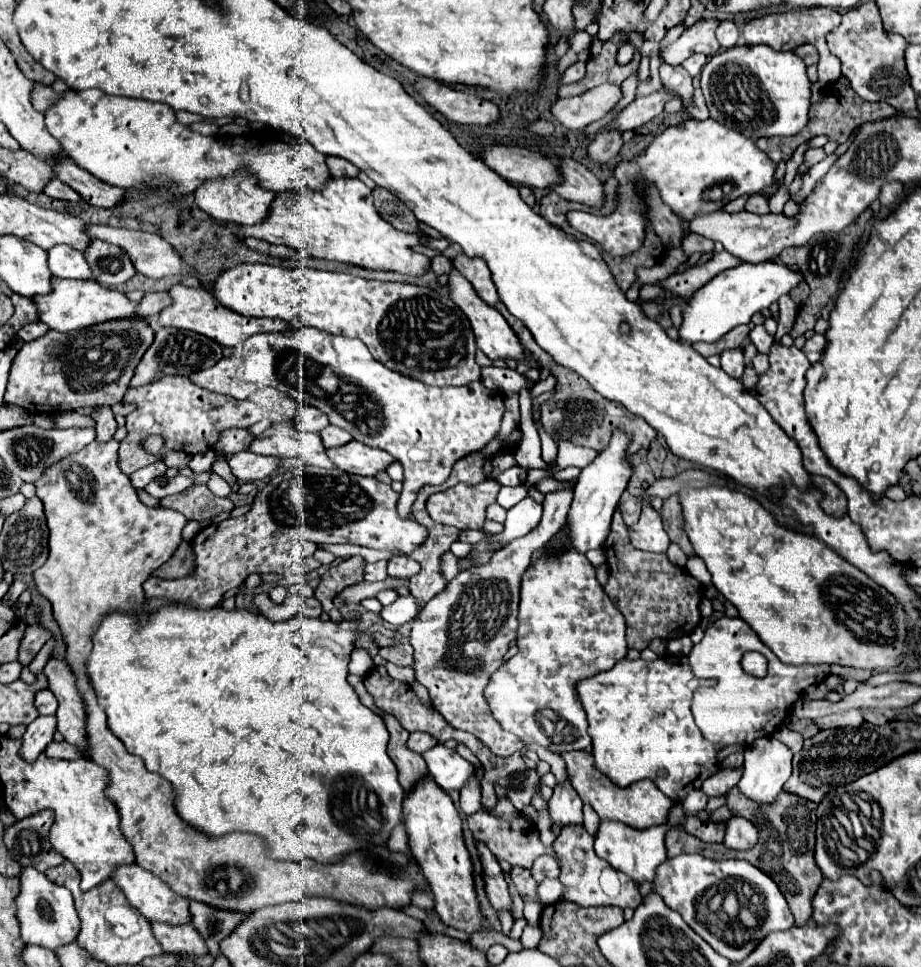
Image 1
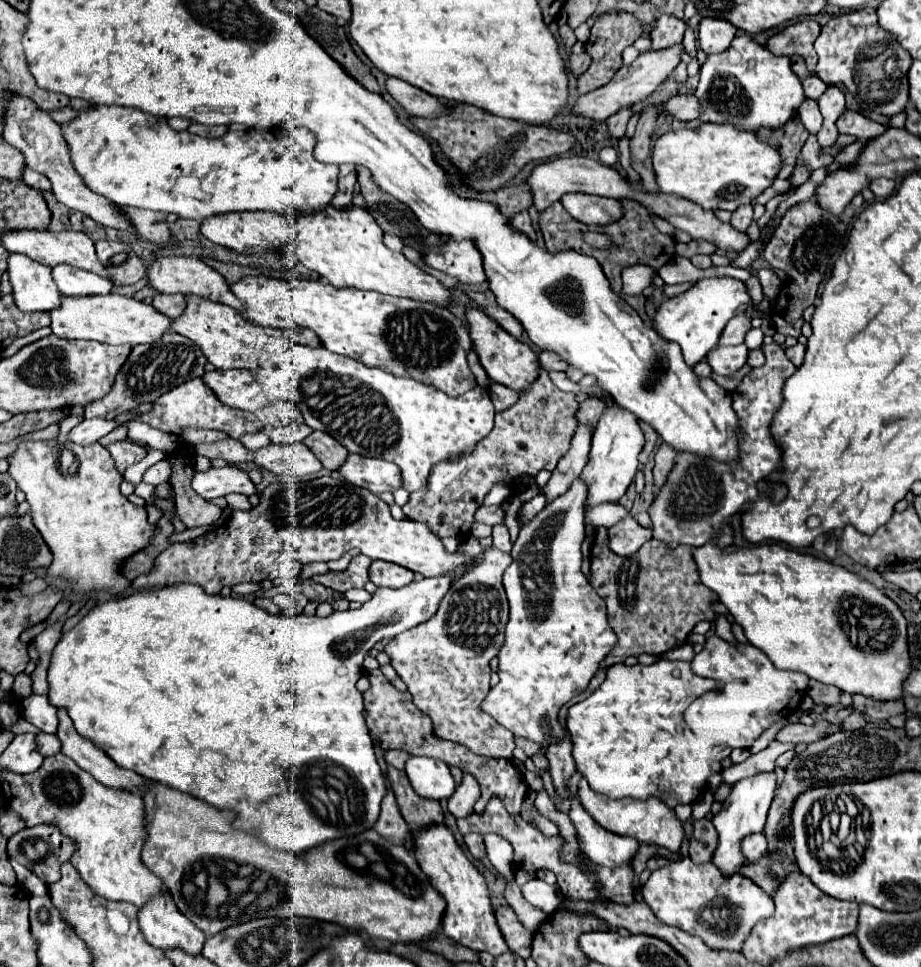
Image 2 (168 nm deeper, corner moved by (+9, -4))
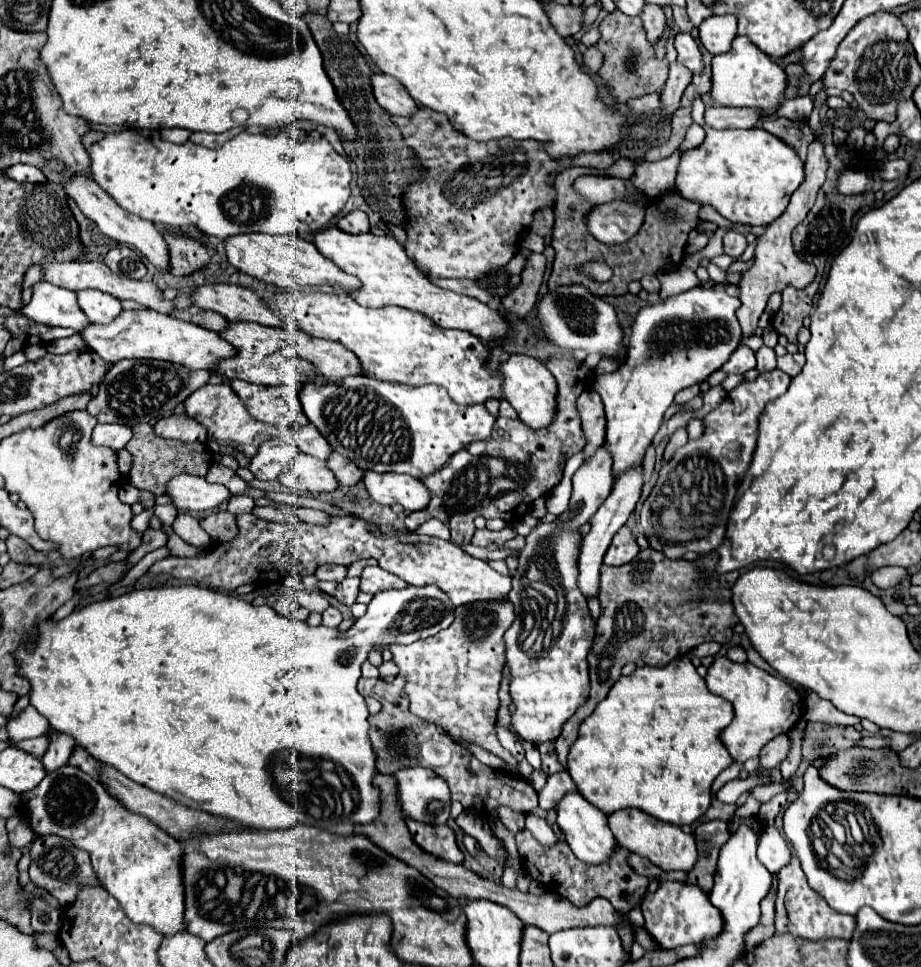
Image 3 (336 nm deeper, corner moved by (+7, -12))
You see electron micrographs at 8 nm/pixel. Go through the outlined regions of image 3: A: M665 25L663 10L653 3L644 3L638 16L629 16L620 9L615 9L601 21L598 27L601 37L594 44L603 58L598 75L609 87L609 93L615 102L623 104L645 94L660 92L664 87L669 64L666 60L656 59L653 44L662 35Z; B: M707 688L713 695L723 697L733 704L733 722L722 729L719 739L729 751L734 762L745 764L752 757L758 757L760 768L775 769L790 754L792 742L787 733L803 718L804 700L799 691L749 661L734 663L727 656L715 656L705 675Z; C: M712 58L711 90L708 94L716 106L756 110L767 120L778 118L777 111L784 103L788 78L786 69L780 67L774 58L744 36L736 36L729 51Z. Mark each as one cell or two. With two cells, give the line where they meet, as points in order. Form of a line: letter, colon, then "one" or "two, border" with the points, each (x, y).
A: two, border (638, 15), (646, 32), (646, 37), (652, 44)
B: two, border (786, 734), (784, 732), (779, 733), (767, 742), (759, 751), (758, 757)
C: one

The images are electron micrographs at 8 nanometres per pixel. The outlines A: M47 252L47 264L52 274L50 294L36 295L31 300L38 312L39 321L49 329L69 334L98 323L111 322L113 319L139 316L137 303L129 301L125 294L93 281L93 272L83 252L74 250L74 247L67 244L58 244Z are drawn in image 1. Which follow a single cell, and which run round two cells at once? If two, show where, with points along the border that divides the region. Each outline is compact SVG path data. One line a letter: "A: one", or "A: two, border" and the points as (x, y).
A: two, border (52, 276), (72, 278), (92, 280)

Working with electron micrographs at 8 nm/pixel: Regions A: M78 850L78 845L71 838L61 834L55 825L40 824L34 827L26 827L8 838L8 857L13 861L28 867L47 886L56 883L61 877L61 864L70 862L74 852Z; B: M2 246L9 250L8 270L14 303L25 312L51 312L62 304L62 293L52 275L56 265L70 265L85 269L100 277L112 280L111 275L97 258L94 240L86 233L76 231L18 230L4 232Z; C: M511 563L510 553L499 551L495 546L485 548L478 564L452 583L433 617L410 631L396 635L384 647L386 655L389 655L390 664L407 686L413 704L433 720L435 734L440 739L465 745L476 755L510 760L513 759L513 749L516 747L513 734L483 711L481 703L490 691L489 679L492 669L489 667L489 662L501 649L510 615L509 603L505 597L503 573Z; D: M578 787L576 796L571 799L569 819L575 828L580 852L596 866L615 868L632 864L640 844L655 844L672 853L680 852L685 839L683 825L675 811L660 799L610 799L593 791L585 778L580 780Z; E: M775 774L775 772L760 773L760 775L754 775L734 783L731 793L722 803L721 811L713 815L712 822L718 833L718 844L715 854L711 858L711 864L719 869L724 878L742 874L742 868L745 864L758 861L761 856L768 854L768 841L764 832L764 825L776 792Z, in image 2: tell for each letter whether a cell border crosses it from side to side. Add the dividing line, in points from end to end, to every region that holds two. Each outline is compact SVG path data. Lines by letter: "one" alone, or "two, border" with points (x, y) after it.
A: one
B: two, border (10, 254), (12, 252), (24, 254), (37, 262), (52, 267)
C: one
D: two, border (576, 795), (580, 804), (602, 826), (617, 834), (632, 836), (640, 843)
E: two, border (763, 832), (757, 831), (747, 834), (740, 841), (741, 852), (749, 861)

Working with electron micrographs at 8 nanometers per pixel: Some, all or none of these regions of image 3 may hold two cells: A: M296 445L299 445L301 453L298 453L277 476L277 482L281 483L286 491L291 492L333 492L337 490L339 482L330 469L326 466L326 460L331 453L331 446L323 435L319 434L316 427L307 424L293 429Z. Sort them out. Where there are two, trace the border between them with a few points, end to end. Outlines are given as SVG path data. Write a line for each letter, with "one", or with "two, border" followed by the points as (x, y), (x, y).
A: two, border (301, 452), (313, 456), (325, 460)

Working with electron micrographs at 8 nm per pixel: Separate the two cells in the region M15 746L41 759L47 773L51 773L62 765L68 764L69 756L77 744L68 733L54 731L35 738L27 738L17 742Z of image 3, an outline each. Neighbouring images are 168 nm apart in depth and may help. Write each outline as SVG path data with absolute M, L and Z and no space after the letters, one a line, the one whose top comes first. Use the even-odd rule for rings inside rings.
M54 731L46 734L46 736L50 741L49 748L47 748L47 752L41 761L47 773L51 773L62 765L68 764L69 756L71 756L73 748L76 748L77 744L68 733Z
M46 734L37 736L35 738L27 738L24 741L17 742L15 745L18 749L27 751L30 755L34 755L37 759L42 759L49 748L49 739Z

